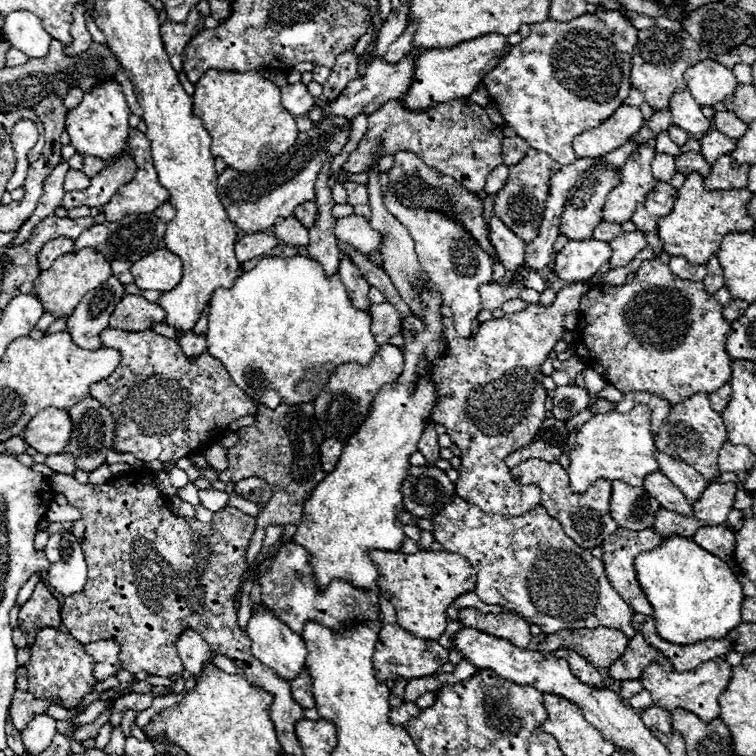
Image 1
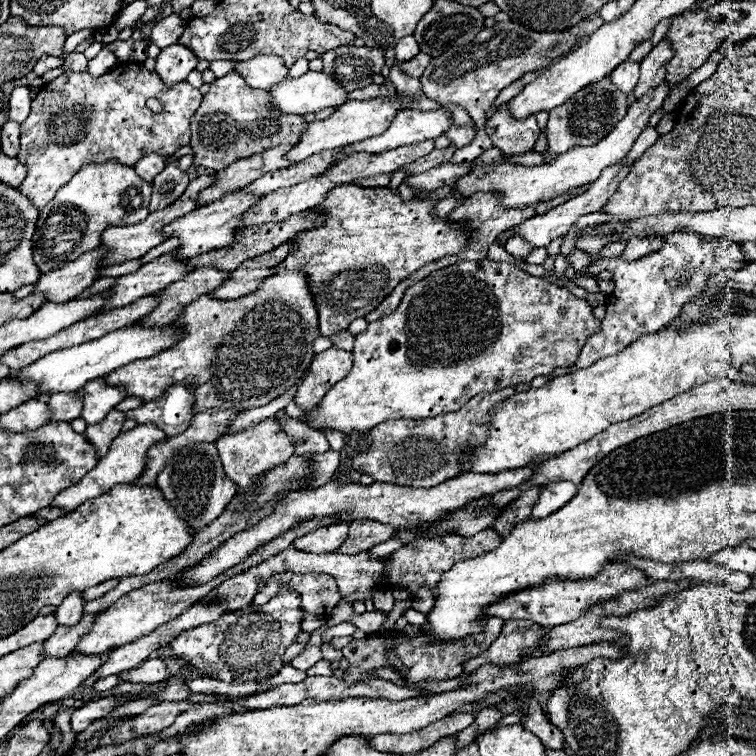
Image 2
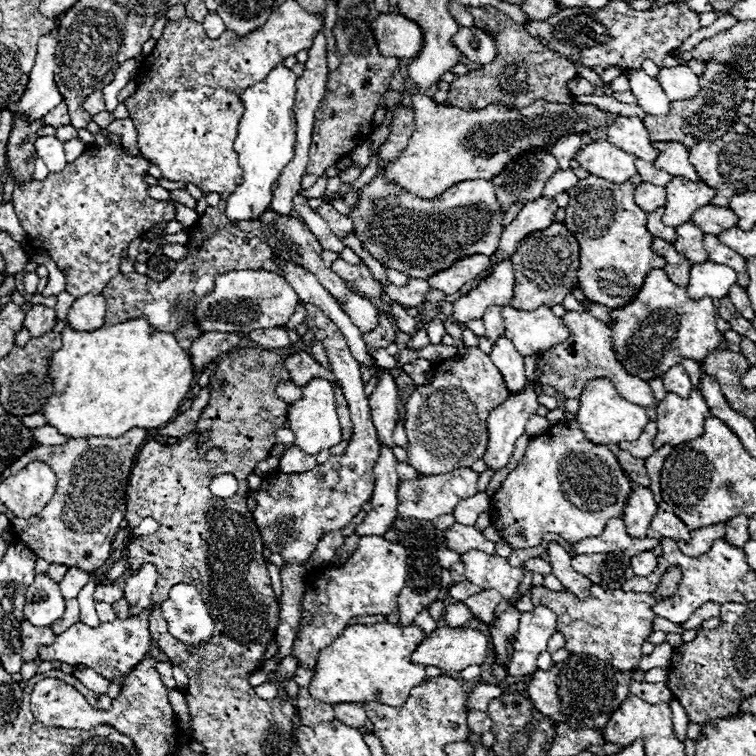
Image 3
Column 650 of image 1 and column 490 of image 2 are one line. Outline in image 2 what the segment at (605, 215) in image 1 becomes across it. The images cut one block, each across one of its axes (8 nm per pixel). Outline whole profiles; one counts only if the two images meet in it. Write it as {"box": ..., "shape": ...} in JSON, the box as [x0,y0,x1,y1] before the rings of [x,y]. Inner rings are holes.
{"box":[456,82,670,208],"shape":[[[662,82],[660,86],[652,88],[650,92],[646,92],[642,98],[638,98],[630,108],[628,108],[628,114],[624,116],[624,120],[620,120],[620,124],[616,124],[616,128],[604,138],[600,140],[598,144],[594,146],[580,146],[580,148],[570,148],[568,152],[560,154],[556,158],[556,162],[552,164],[544,164],[544,166],[532,166],[532,168],[526,168],[526,166],[516,166],[516,164],[500,164],[502,162],[502,152],[498,148],[490,148],[486,150],[482,156],[476,158],[476,166],[474,170],[464,176],[462,180],[456,182],[456,188],[464,194],[464,196],[470,196],[472,192],[502,192],[504,200],[502,204],[508,204],[512,208],[528,208],[540,200],[552,200],[556,198],[558,194],[564,194],[568,192],[570,188],[576,188],[576,186],[584,186],[584,184],[590,184],[594,182],[600,172],[604,168],[608,168],[608,164],[614,164],[616,160],[622,160],[630,148],[634,146],[636,138],[640,136],[640,132],[648,126],[648,120],[650,116],[662,108],[666,96],[670,92],[670,84],[668,82]],[[488,162],[498,162],[496,166],[492,166],[490,172],[482,172],[482,166],[488,164]]]}

